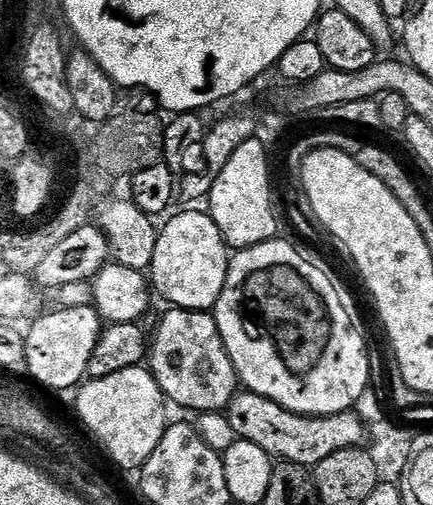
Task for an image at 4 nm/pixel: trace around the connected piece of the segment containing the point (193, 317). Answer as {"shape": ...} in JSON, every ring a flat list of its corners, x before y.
{"shape":[[203,309,167,310,169,313,156,325,156,330,150,333,150,344,146,358,147,368,151,369,158,387,169,402,181,405,184,409,193,409,196,415,204,413,219,413,227,410,228,405,238,392,236,368,222,343,222,335,218,331,218,323,211,312]]}

